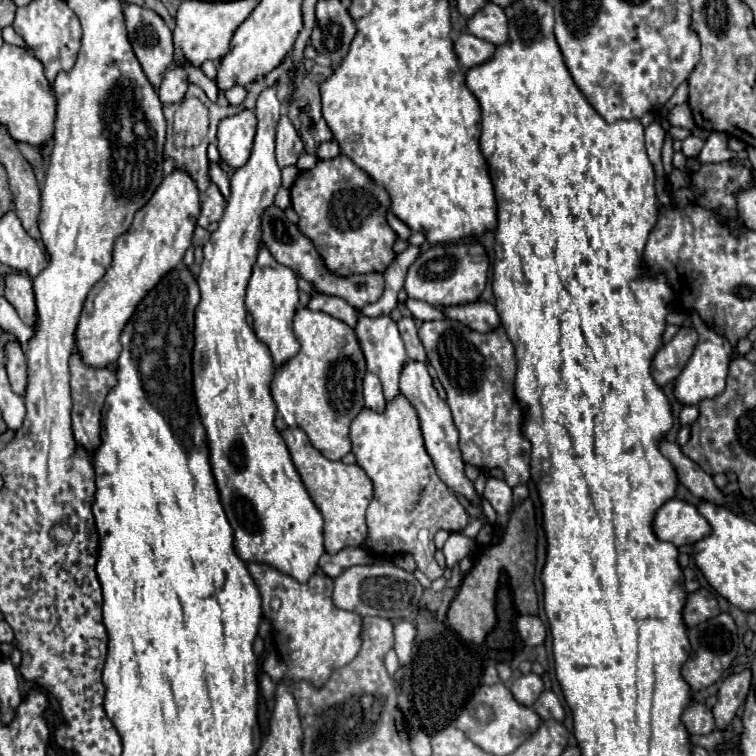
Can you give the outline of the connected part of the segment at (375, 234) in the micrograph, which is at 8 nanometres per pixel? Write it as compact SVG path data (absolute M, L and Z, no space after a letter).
M340 153L334 159L320 159L314 169L302 171L294 185L290 187L292 207L298 213L298 229L314 243L318 255L322 257L328 271L332 271L338 277L350 277L360 273L384 273L386 267L396 259L394 253L394 241L398 239L396 231L388 225L386 213L390 211L390 195L388 191L378 185L366 171L362 171L358 165L354 165L344 153Z

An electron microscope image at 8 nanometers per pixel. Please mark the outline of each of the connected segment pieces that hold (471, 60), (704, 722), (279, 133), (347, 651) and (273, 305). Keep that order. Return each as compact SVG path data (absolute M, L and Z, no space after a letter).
M470 33L460 35L454 43L454 51L464 69L472 69L472 67L476 67L476 63L484 63L484 59L488 59L488 55L492 55L492 47L496 47L496 45L488 43L484 39L478 39Z
M692 703L686 713L682 715L682 721L686 723L688 731L690 733L710 733L716 729L716 721L714 721L714 715L712 711L706 707L706 705L700 705L700 703Z
M284 113L280 117L278 129L276 129L276 159L280 167L288 167L288 165L296 165L298 157L304 153L304 143L298 135L298 131L294 129L294 125L290 123L288 115Z
M248 563L248 571L262 595L263 617L270 619L274 643L288 667L290 681L308 681L314 687L322 687L336 667L344 667L356 657L364 619L354 611L334 606L332 578L315 574L307 583L298 583L266 563Z
M266 247L260 249L258 253L258 261L254 265L252 277L248 281L248 289L246 289L246 309L254 319L254 333L256 337L270 349L274 365L282 367L288 359L292 359L292 355L296 355L296 351L300 351L300 343L296 341L294 333L292 333L292 319L296 313L296 305L298 305L298 283L296 283L296 273L286 267L280 265Z

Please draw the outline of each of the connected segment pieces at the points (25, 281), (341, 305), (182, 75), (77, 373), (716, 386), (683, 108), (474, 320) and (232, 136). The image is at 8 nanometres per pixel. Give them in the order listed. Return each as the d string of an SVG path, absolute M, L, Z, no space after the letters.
M10 273L4 279L4 295L18 311L20 319L30 327L36 327L36 297L32 291L32 279L22 273Z
M314 295L308 303L308 309L312 311L324 311L344 323L348 323L350 327L356 325L356 309L352 305L348 305L344 299L340 297L332 297L332 295Z
M174 67L164 73L164 81L158 89L158 95L162 103L178 103L182 101L186 89L188 89L188 75L184 67Z
M78 353L70 357L70 385L72 385L72 431L78 445L82 445L88 453L94 453L100 447L100 427L102 427L102 407L108 391L116 385L116 373L108 367L90 367L82 361Z
M692 311L690 315L692 326L696 327L700 337L698 337L698 345L696 345L690 361L686 363L686 367L682 369L682 373L676 379L674 395L684 405L698 405L702 399L720 395L724 391L726 377L728 377L728 367L734 359L734 347L732 347L732 343L728 343L728 339L724 339L724 335L716 335L712 329L708 329L695 311Z
M682 103L682 105L676 105L670 113L668 113L668 121L676 127L686 127L686 129L694 129L694 119L692 119L692 113L690 113L690 107L688 103Z
M476 301L476 303L466 303L466 305L452 305L452 307L442 307L442 313L448 319L460 321L466 327L472 327L478 333L486 333L494 329L500 323L498 313L494 311L494 305L486 301Z
M250 109L238 115L226 117L218 125L218 151L224 163L230 167L242 167L252 151L252 141L256 135L256 115Z

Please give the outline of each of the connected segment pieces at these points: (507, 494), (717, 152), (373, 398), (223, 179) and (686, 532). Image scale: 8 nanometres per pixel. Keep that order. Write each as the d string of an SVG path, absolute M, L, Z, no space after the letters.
M490 477L484 489L484 497L492 503L498 515L508 515L512 509L512 489L506 485L504 479Z
M710 133L710 137L704 143L704 149L698 155L700 163L720 163L720 161L730 161L730 159L746 159L742 153L734 153L726 147L726 135L724 133Z
M374 373L364 375L364 401L366 401L366 407L370 407L374 411L384 411L384 407L386 407L380 379Z
M210 161L210 165L208 165L208 177L210 177L212 183L216 183L216 187L220 187L220 193L224 195L224 199L228 199L228 195L230 195L230 177L220 167L220 163Z
M672 499L664 503L654 519L656 537L662 541L670 541L676 547L696 543L708 537L710 531L712 527L698 513L698 507L680 499Z

